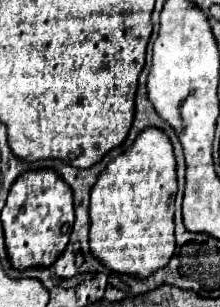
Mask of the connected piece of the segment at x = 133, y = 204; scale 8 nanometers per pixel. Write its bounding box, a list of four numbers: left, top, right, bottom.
[90,128,176,278]

